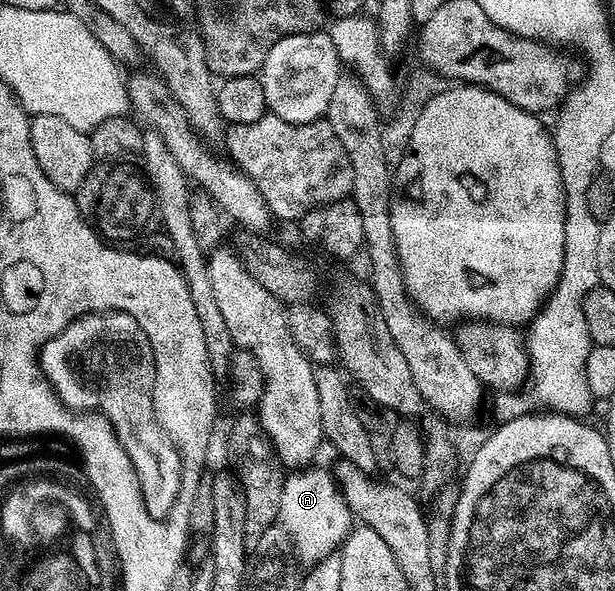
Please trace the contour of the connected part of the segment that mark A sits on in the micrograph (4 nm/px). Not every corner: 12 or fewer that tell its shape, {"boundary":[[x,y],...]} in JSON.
{"boundary":[[332,471],[286,479],[279,522],[304,567],[342,547],[353,515]]}

